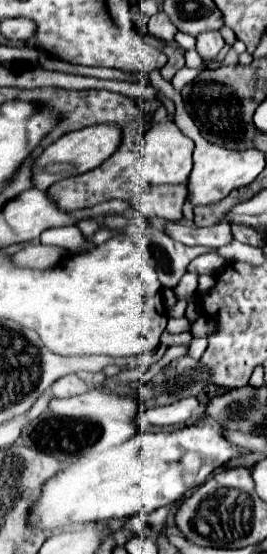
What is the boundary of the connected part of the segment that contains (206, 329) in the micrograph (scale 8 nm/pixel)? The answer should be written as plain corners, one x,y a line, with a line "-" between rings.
205,315
199,317
191,326
193,338
209,337
215,331
215,321

